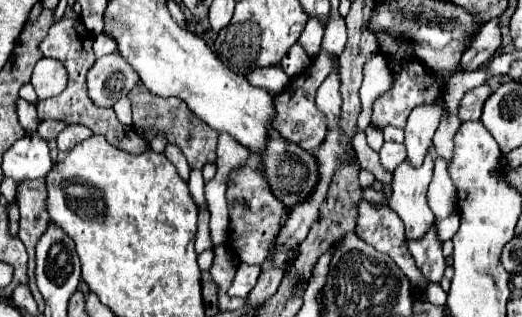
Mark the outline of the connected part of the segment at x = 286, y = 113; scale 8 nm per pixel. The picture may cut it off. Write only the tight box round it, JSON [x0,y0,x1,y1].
[273,53,337,149]

